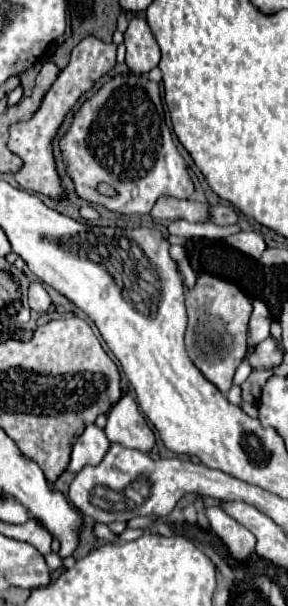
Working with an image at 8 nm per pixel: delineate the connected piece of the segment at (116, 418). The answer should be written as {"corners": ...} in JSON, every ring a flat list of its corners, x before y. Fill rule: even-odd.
{"corners":[[125,394,107,414,105,436,111,442,119,442,129,448,149,452,155,446,155,434,147,426,143,414,137,410,137,402,131,394]]}

